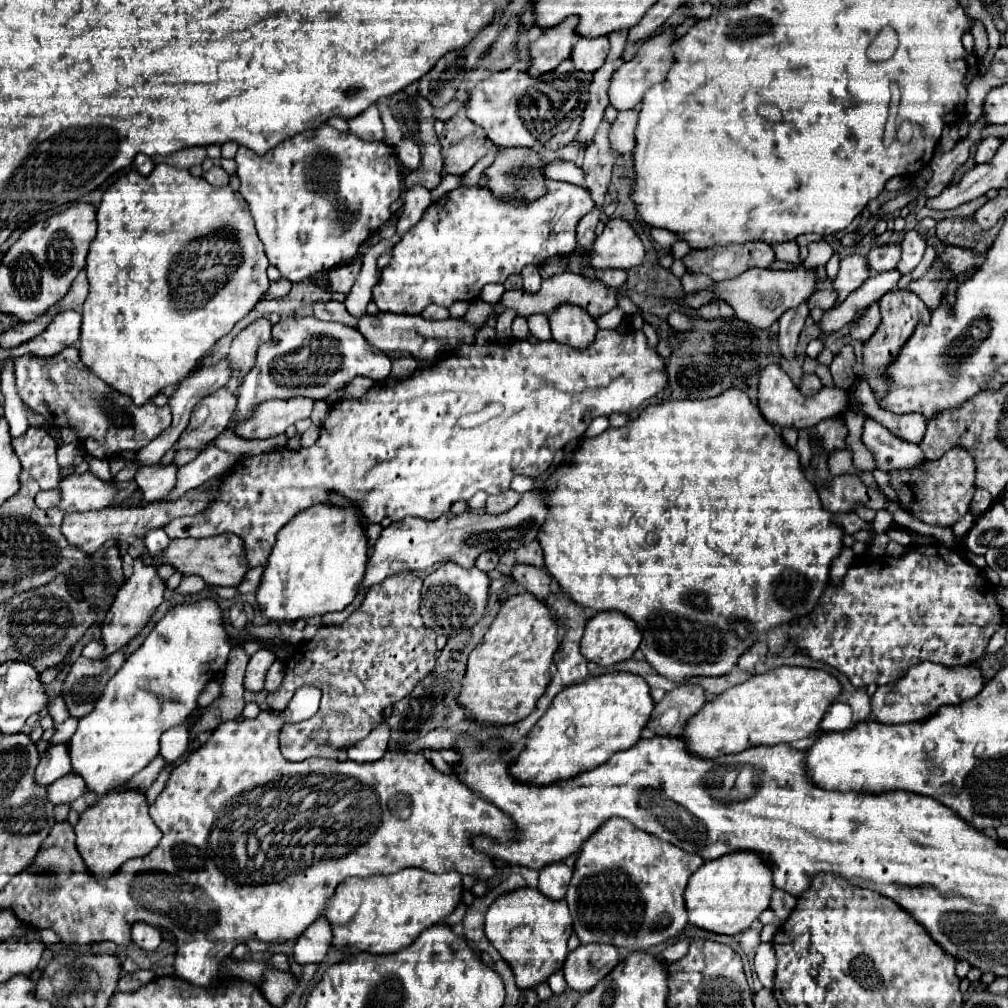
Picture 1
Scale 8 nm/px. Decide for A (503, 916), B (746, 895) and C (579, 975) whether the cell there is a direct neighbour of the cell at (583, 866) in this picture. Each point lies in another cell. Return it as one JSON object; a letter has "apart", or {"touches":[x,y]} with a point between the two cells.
{"A":{"touches":[570,914]},"B":{"touches":[685,891]},"C":{"touches":[600,942]}}

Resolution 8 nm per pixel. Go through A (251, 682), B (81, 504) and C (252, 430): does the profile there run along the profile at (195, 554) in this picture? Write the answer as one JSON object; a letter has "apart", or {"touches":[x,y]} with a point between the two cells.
{"A":"apart","B":"apart","C":"apart"}

